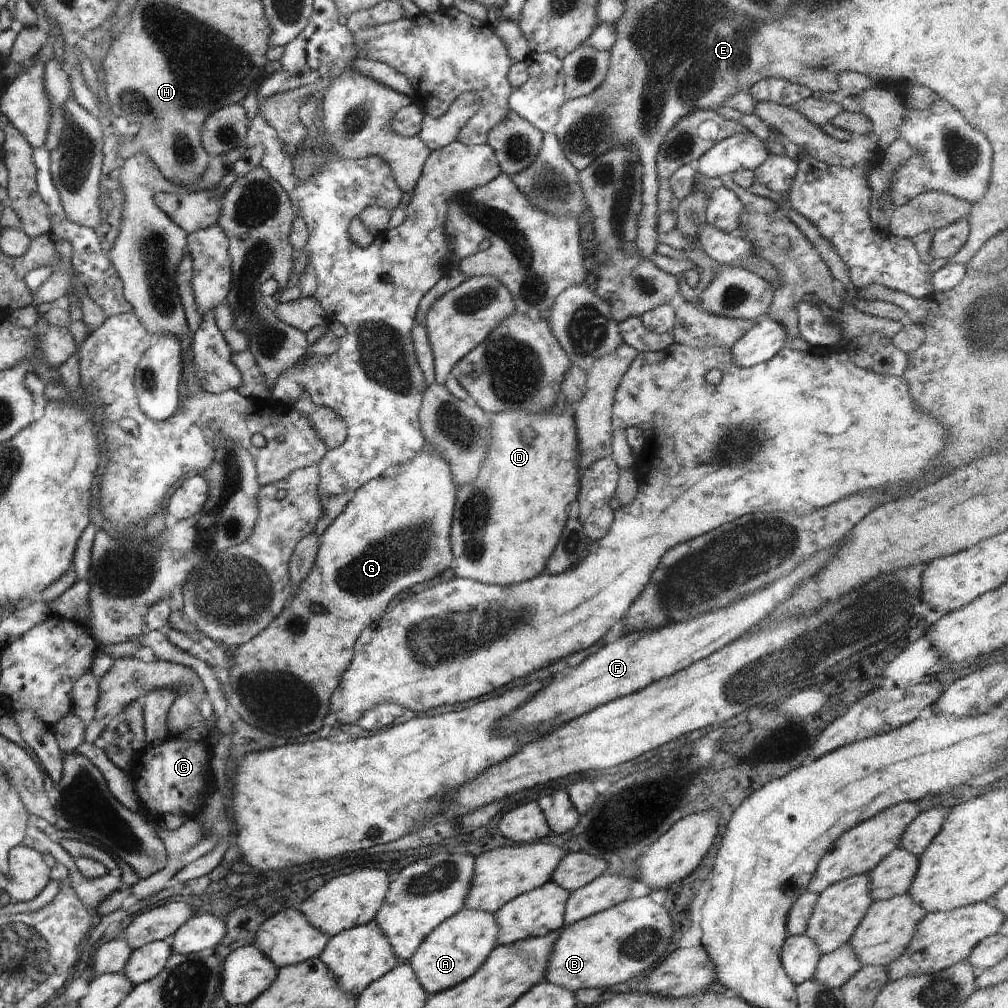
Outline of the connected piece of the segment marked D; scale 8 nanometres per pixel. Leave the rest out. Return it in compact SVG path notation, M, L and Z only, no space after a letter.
M568 403L560 415L553 409L537 415L508 411L491 413L490 430L490 450L480 476L456 491L456 510L449 532L452 567L456 577L507 588L532 580L545 571L567 523L570 505L579 493L579 442L574 413Z

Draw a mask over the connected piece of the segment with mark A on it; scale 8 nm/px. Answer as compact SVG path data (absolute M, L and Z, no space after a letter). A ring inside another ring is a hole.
M464 908L444 920L428 934L410 959L422 988L431 996L472 976L497 945L498 931L496 917L491 912Z

